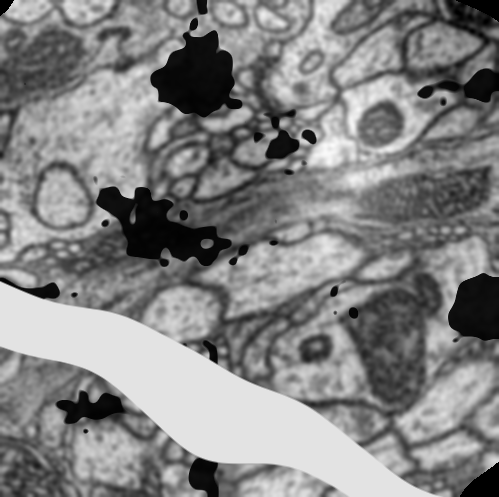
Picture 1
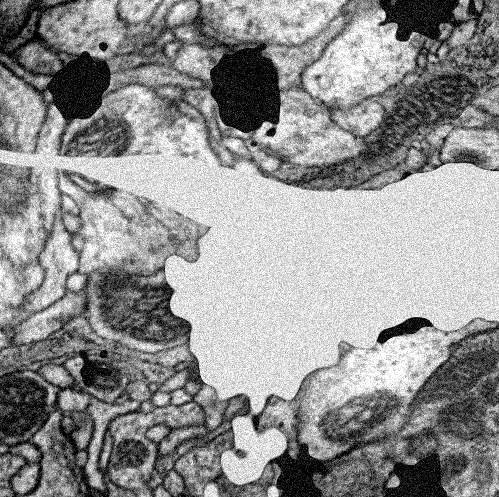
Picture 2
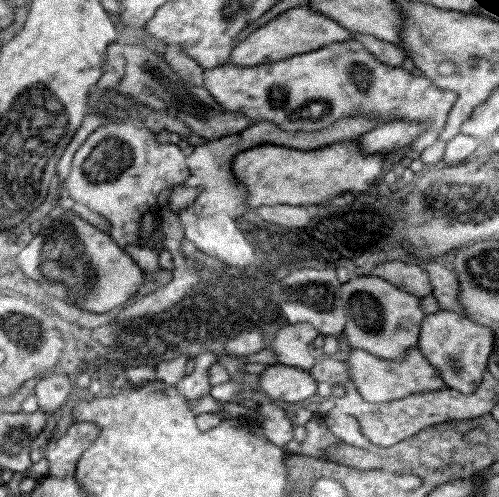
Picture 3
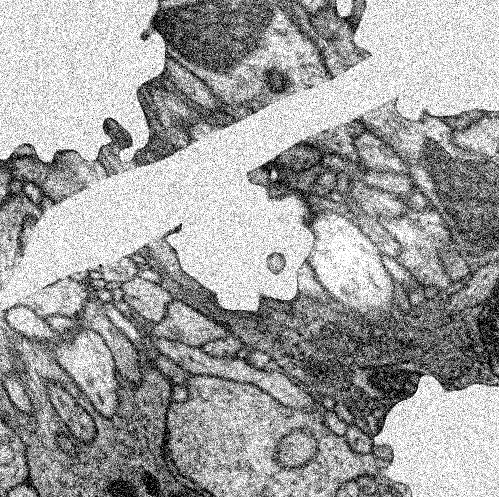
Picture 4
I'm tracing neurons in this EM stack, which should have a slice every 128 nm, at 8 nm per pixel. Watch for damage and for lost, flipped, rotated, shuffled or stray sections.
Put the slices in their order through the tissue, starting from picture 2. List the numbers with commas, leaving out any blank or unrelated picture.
2, 3, 1, 4

